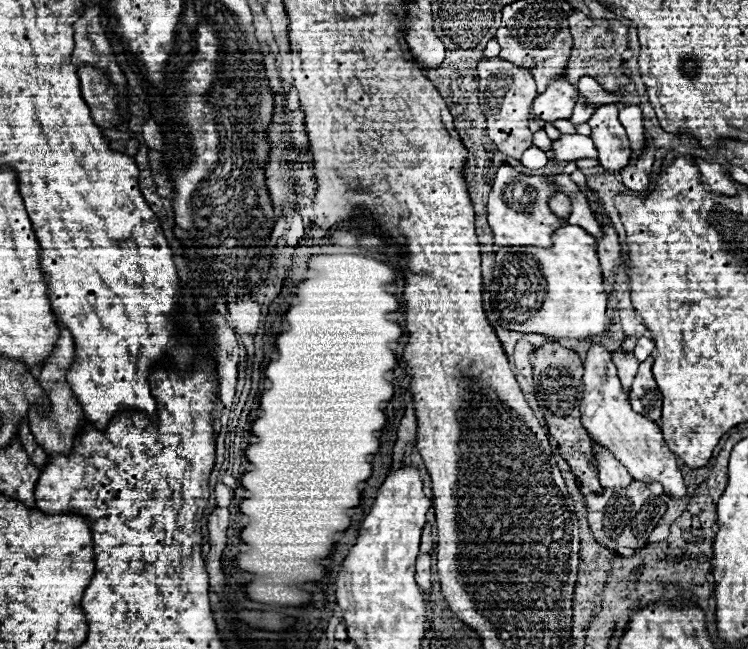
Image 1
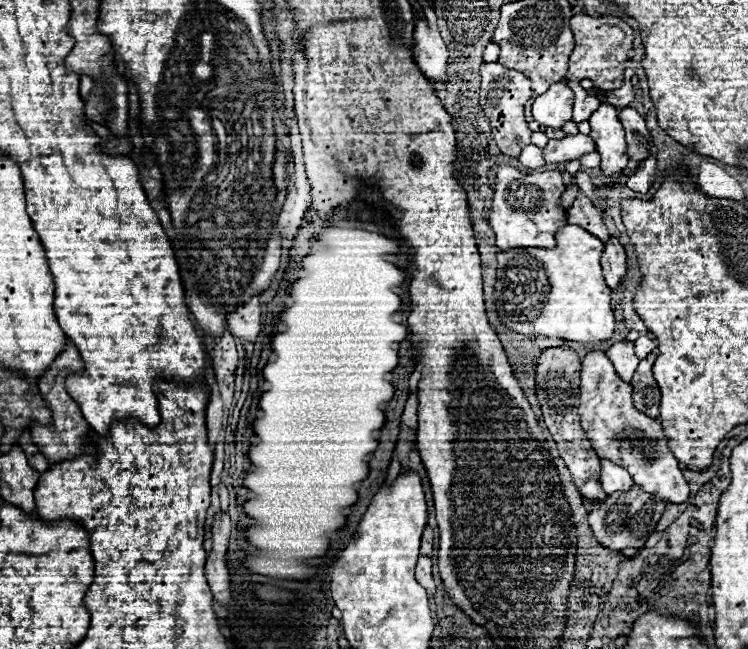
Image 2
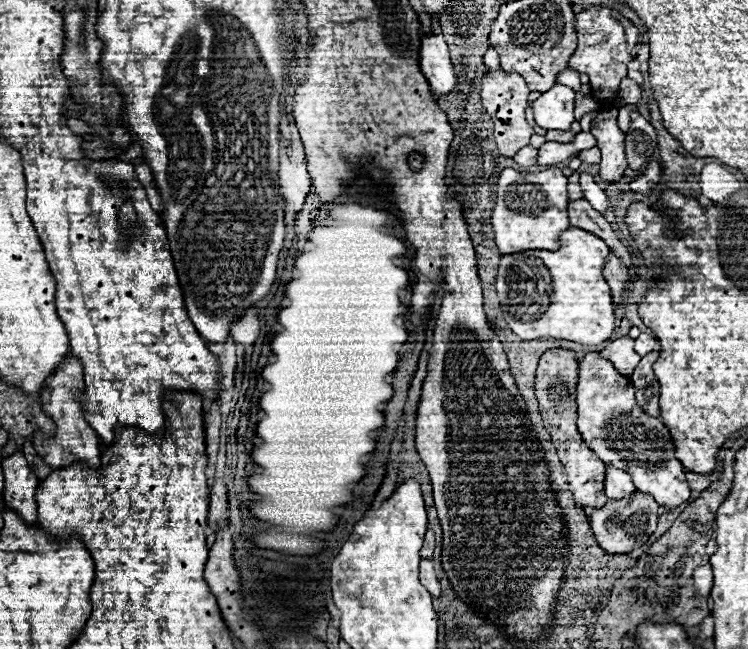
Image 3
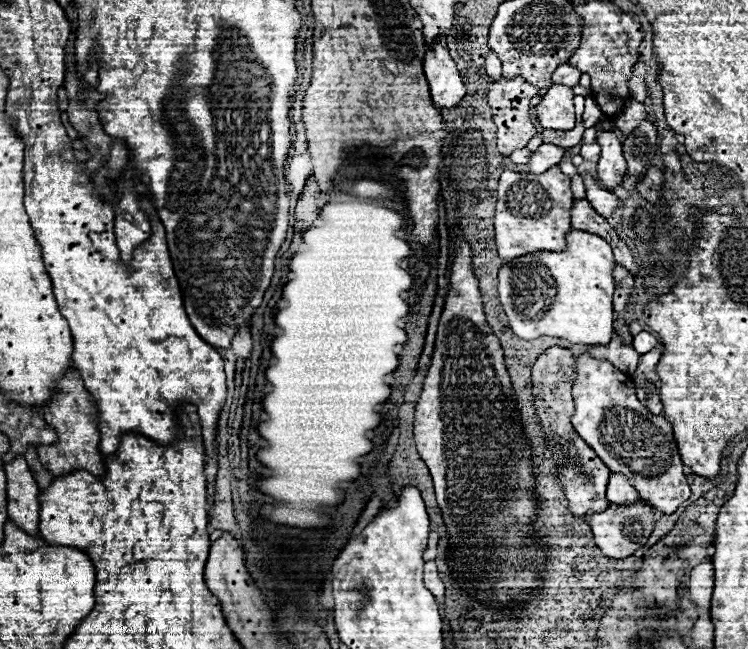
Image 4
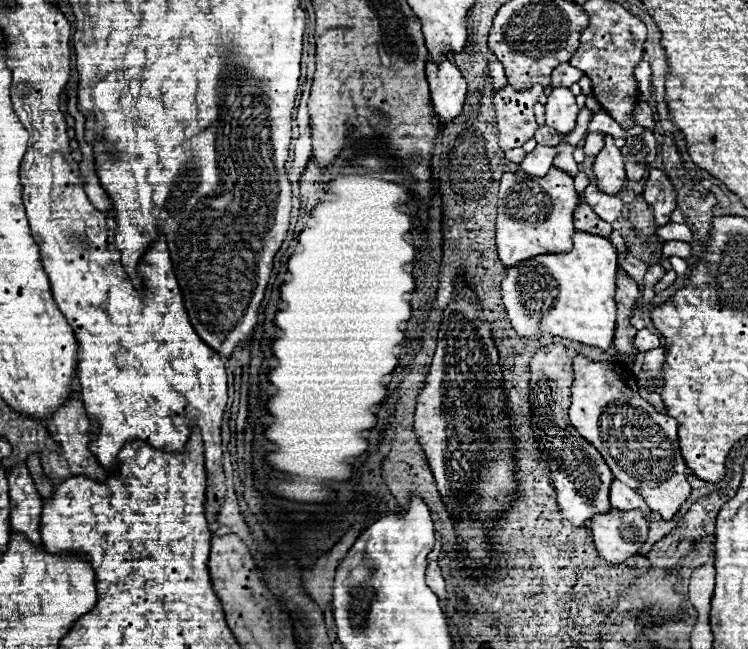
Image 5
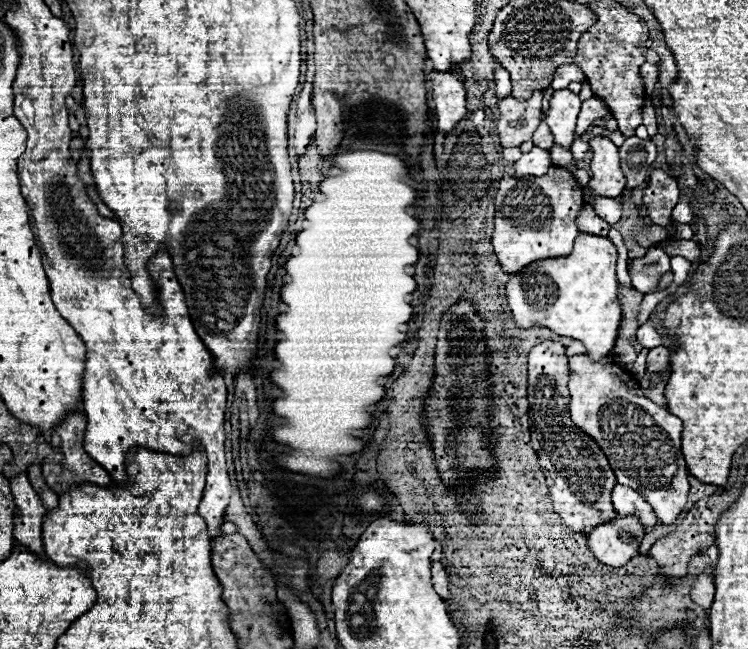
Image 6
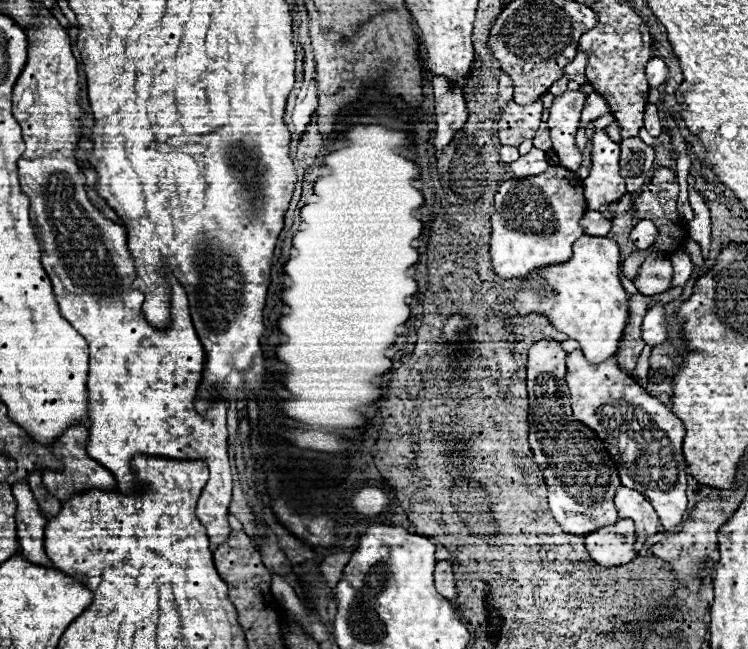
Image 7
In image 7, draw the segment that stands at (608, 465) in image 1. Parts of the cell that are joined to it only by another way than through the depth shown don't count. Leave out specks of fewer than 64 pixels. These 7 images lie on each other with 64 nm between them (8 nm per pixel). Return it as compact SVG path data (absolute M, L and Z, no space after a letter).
M620 486L616 496L614 496L614 502L618 506L620 518L634 520L638 540L648 540L650 536L660 532L658 516L654 512L652 504L640 492L630 490L626 486Z

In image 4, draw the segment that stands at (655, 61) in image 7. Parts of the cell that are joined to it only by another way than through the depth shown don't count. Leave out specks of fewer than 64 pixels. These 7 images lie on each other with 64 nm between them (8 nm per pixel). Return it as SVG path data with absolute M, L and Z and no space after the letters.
M638 62L634 72L632 72L630 94L632 94L632 100L636 100L636 102L644 102L646 96L648 96L648 90L646 90L646 64L644 62Z

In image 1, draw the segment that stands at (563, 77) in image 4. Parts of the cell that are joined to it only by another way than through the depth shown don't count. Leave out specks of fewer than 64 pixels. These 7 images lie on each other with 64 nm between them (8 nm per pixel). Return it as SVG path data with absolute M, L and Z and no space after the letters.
M578 96L578 102L574 107L571 118L569 119L574 125L588 122L594 113L592 104L584 104L584 96Z

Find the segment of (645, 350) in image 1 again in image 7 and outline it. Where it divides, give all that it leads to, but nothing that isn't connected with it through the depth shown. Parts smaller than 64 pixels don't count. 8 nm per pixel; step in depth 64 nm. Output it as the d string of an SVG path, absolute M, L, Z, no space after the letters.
M654 306L648 310L644 324L642 324L642 340L650 346L666 342L670 332L670 320L662 306Z

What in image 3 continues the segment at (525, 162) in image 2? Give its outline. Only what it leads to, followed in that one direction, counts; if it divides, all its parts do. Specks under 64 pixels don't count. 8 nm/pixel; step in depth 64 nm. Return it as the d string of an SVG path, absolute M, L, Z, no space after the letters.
M524 146L522 150L518 150L514 154L514 162L518 162L520 166L534 166L536 164L536 154L538 154L538 150L534 150L532 146Z

